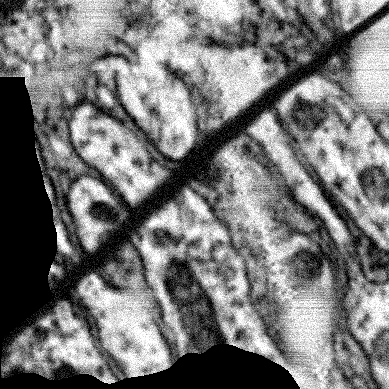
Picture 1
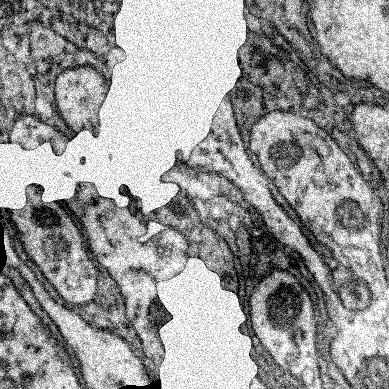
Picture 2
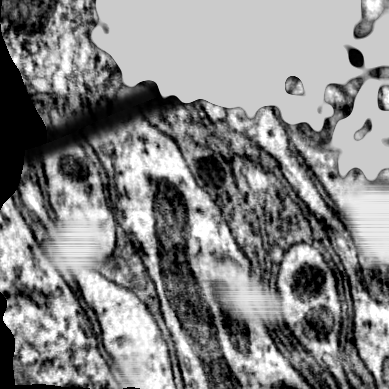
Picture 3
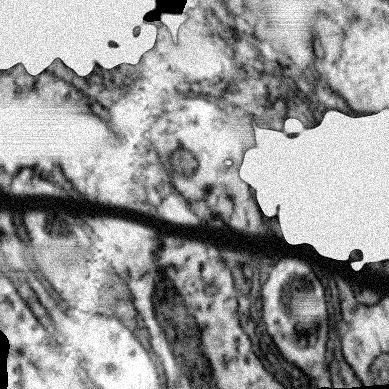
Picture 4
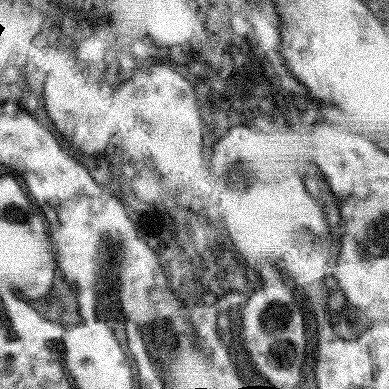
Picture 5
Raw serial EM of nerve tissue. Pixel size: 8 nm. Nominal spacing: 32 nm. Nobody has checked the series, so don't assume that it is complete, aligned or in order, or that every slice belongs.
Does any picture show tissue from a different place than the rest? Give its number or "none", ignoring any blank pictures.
none

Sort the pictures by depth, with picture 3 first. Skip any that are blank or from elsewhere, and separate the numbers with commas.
3, 5, 4, 1, 2

